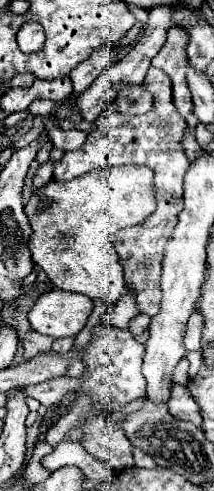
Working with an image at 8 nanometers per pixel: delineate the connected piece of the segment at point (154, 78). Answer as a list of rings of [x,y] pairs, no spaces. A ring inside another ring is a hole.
[[[149,67],[143,85],[153,97],[153,109],[143,115],[123,115],[113,109],[103,111],[95,127],[87,133],[85,143],[77,151],[65,151],[63,159],[55,163],[53,179],[57,181],[71,181],[81,175],[87,175],[89,171],[101,171],[111,165],[149,165],[155,173],[155,187],[157,187],[157,199],[173,189],[173,193],[181,195],[183,187],[183,175],[189,167],[189,159],[185,157],[185,151],[181,147],[181,135],[185,133],[185,119],[177,115],[177,109],[171,101],[171,87],[169,77],[155,67]],[[135,141],[135,145],[133,145]],[[167,169],[173,171],[173,175],[167,175]],[[169,187],[169,191],[167,191]]]

